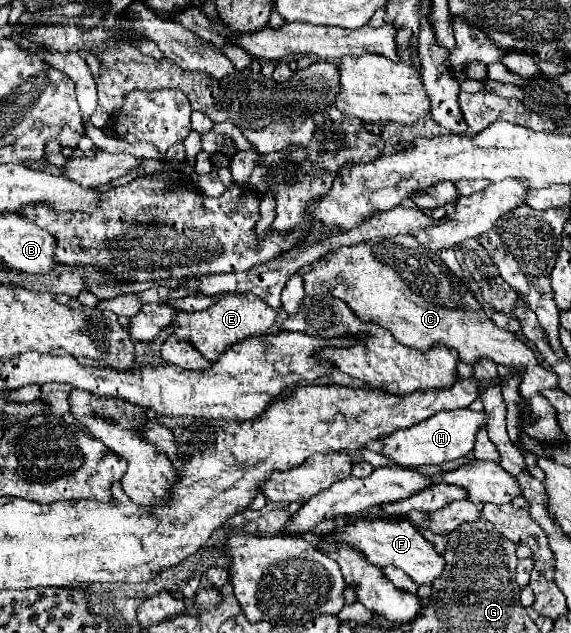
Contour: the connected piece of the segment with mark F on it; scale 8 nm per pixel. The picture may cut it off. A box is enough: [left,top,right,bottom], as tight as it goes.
[325,520,445,586]

